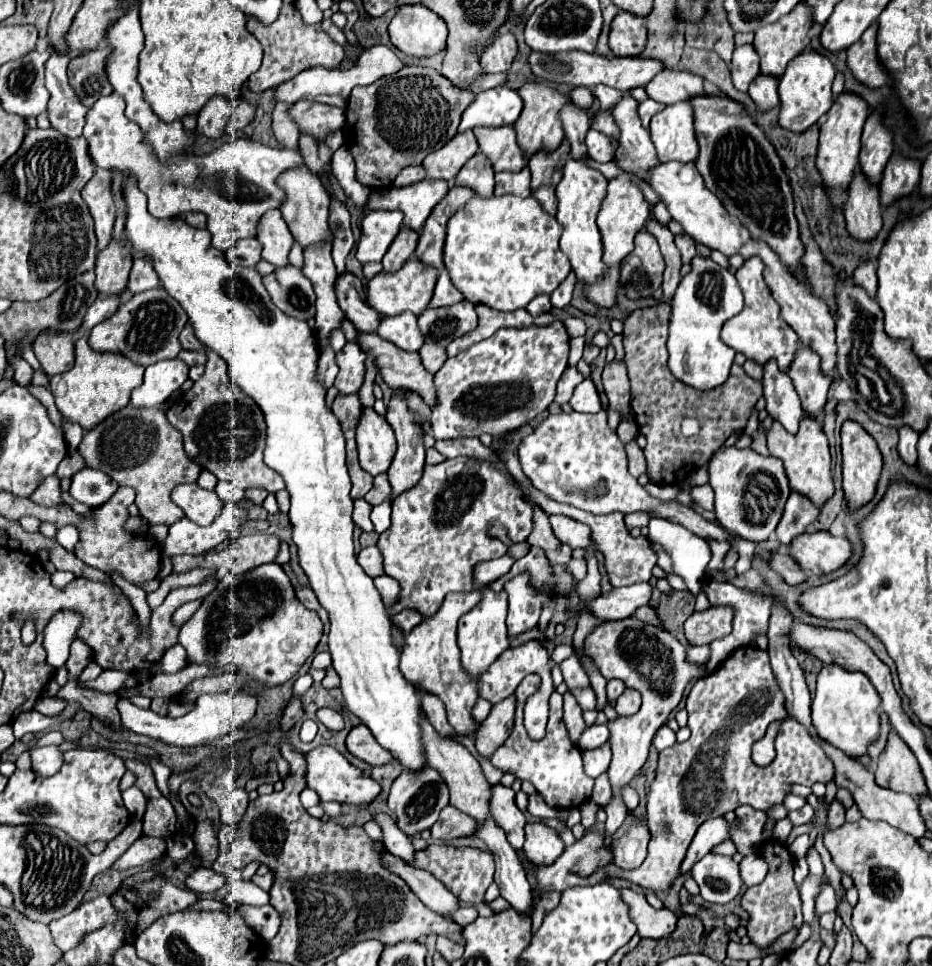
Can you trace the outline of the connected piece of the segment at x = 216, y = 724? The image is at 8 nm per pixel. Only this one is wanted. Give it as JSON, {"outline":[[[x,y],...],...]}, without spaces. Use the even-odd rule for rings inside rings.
{"outline":[[[226,691],[226,693],[204,693],[196,699],[196,705],[190,713],[174,719],[174,717],[162,717],[154,713],[151,709],[140,709],[134,707],[128,699],[118,701],[118,711],[122,717],[122,725],[134,733],[142,733],[148,737],[162,739],[172,745],[180,747],[194,747],[194,745],[204,745],[214,739],[220,739],[228,735],[234,729],[242,729],[252,717],[256,715],[256,697],[240,691]]]}

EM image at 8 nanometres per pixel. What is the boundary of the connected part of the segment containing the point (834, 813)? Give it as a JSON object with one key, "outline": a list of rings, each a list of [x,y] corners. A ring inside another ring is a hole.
{"outline":[[[832,799],[830,803],[830,809],[828,809],[828,815],[830,815],[830,825],[842,825],[846,819],[844,819],[844,805],[838,801],[838,799]]]}

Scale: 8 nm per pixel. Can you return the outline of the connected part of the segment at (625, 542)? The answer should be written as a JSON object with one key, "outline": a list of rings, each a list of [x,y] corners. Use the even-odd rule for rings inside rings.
{"outline":[[[522,487],[524,491],[524,497],[528,499],[530,495],[530,501],[538,503],[548,515],[568,515],[576,521],[582,521],[586,525],[590,525],[592,529],[592,541],[598,545],[598,549],[604,553],[604,559],[606,559],[606,571],[608,571],[608,577],[610,577],[610,583],[612,587],[624,587],[624,585],[632,585],[632,583],[640,583],[640,581],[650,581],[652,577],[652,567],[656,565],[658,561],[658,553],[652,549],[652,541],[644,535],[640,537],[632,537],[630,531],[626,529],[624,525],[624,515],[622,513],[608,513],[608,515],[592,515],[592,513],[586,513],[582,509],[576,509],[576,507],[570,507],[566,503],[558,503],[558,501],[552,501],[548,499],[544,493],[540,493],[538,489],[532,489],[528,491],[526,487]]]}

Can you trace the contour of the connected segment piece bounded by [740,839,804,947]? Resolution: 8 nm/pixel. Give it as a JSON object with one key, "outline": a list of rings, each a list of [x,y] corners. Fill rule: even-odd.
{"outline":[[[768,839],[768,841],[764,841],[760,845],[760,855],[764,857],[764,861],[770,867],[768,875],[760,885],[748,887],[746,893],[742,893],[740,901],[742,901],[742,907],[750,913],[750,921],[746,925],[748,937],[758,947],[768,947],[782,933],[786,933],[786,931],[790,931],[794,927],[800,927],[804,923],[804,917],[802,917],[800,891],[798,891],[798,887],[796,887],[796,883],[792,879],[792,875],[794,875],[794,859],[792,859],[790,851],[778,839]]]}

